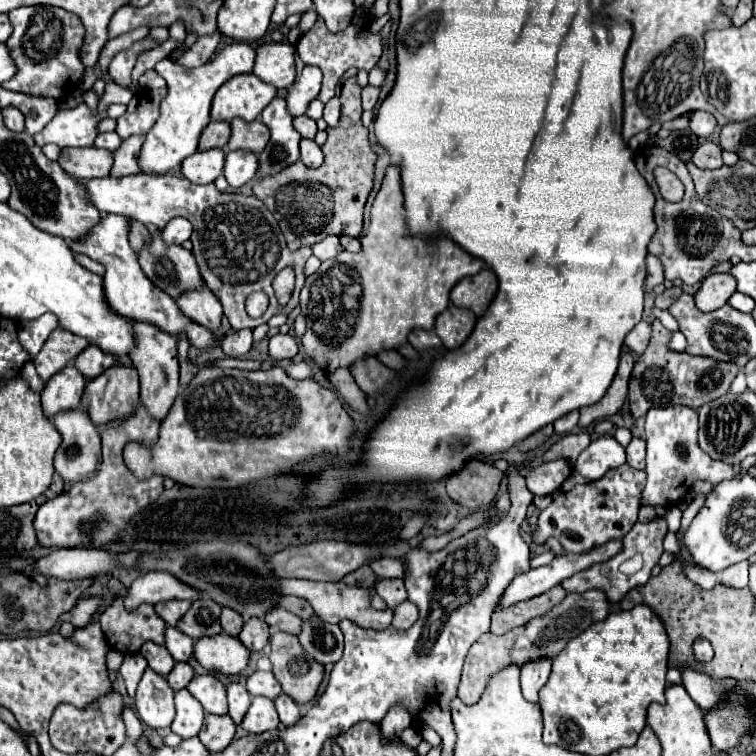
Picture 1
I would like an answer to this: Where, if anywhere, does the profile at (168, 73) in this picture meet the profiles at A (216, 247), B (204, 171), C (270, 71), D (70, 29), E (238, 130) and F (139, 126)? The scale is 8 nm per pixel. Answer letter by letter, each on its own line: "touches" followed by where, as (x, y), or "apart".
A: touches (156, 174)
B: touches (185, 158)
C: touches (255, 58)
D: apart
E: apart
F: touches (159, 112)

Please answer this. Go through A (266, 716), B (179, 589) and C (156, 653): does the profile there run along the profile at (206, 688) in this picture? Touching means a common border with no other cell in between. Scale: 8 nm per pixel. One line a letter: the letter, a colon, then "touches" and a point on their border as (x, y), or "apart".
A: apart
B: apart
C: apart

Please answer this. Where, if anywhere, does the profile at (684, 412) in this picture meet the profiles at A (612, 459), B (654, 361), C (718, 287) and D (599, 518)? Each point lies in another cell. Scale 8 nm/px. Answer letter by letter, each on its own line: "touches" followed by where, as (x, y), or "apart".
A: apart
B: touches (670, 405)
C: apart
D: touches (644, 484)

